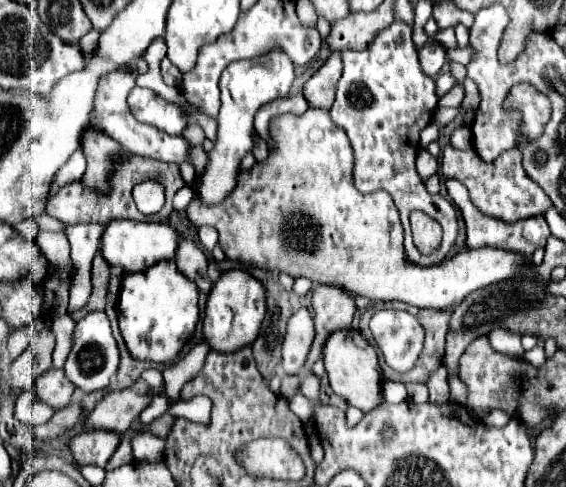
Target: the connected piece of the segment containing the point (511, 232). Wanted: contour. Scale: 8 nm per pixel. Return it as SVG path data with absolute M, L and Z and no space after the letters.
M446 180L446 190L448 196L454 200L454 204L460 208L462 218L466 222L466 246L468 248L478 248L478 246L506 246L506 250L522 250L524 254L532 254L536 248L544 248L546 240L550 236L550 228L544 216L532 216L526 220L518 220L514 224L508 224L500 218L492 218L482 214L470 200L468 190L462 182L458 180Z

